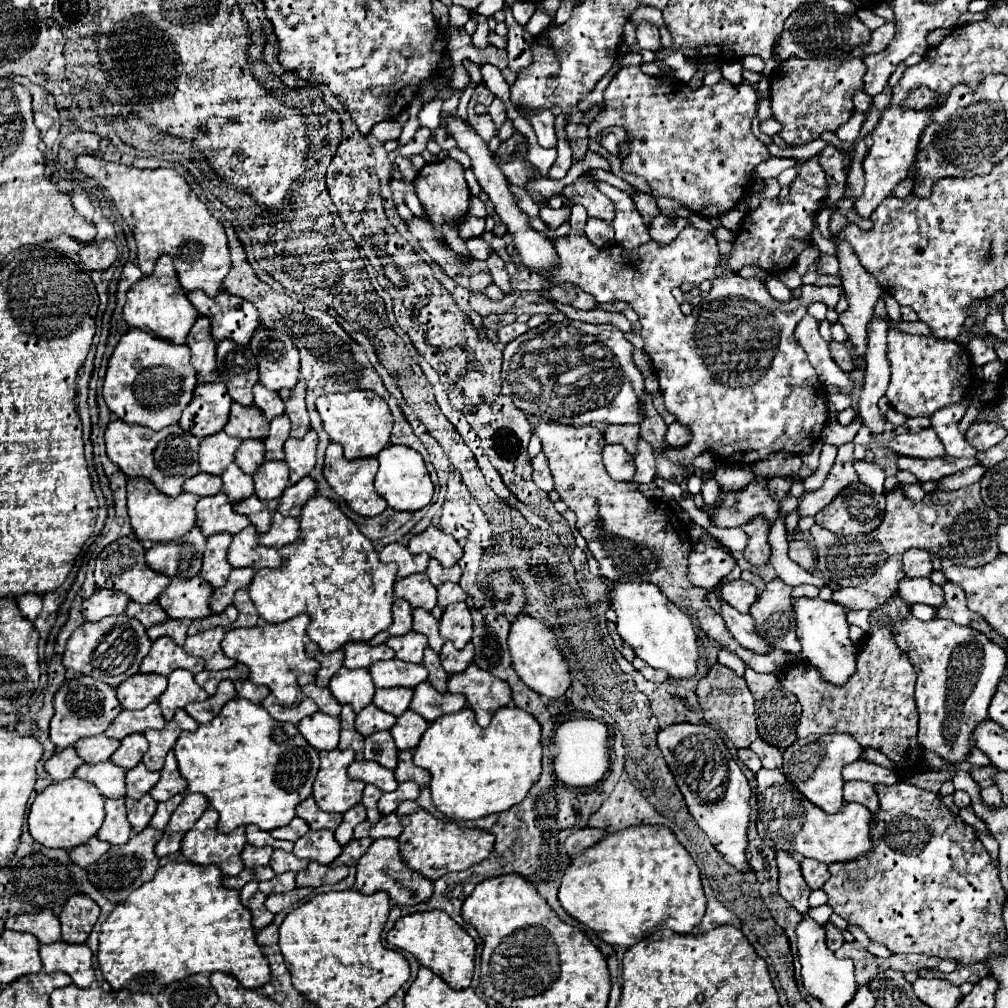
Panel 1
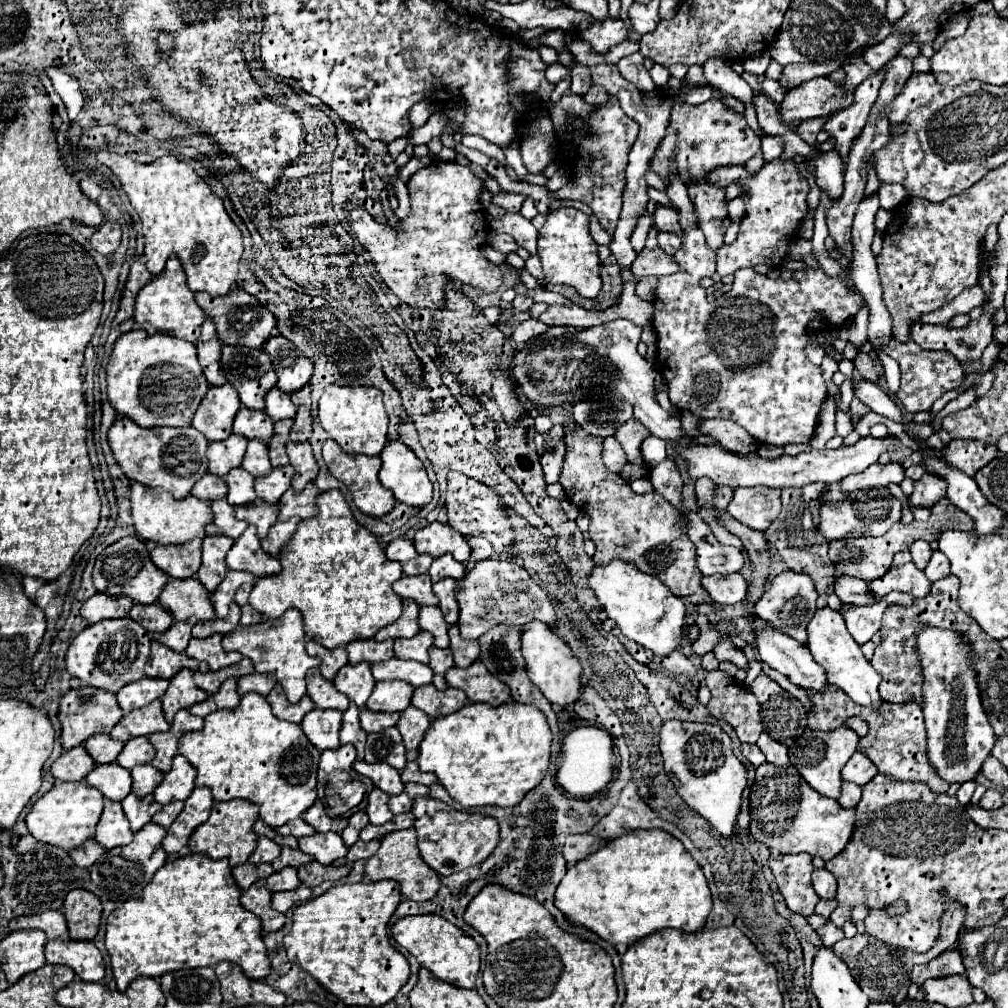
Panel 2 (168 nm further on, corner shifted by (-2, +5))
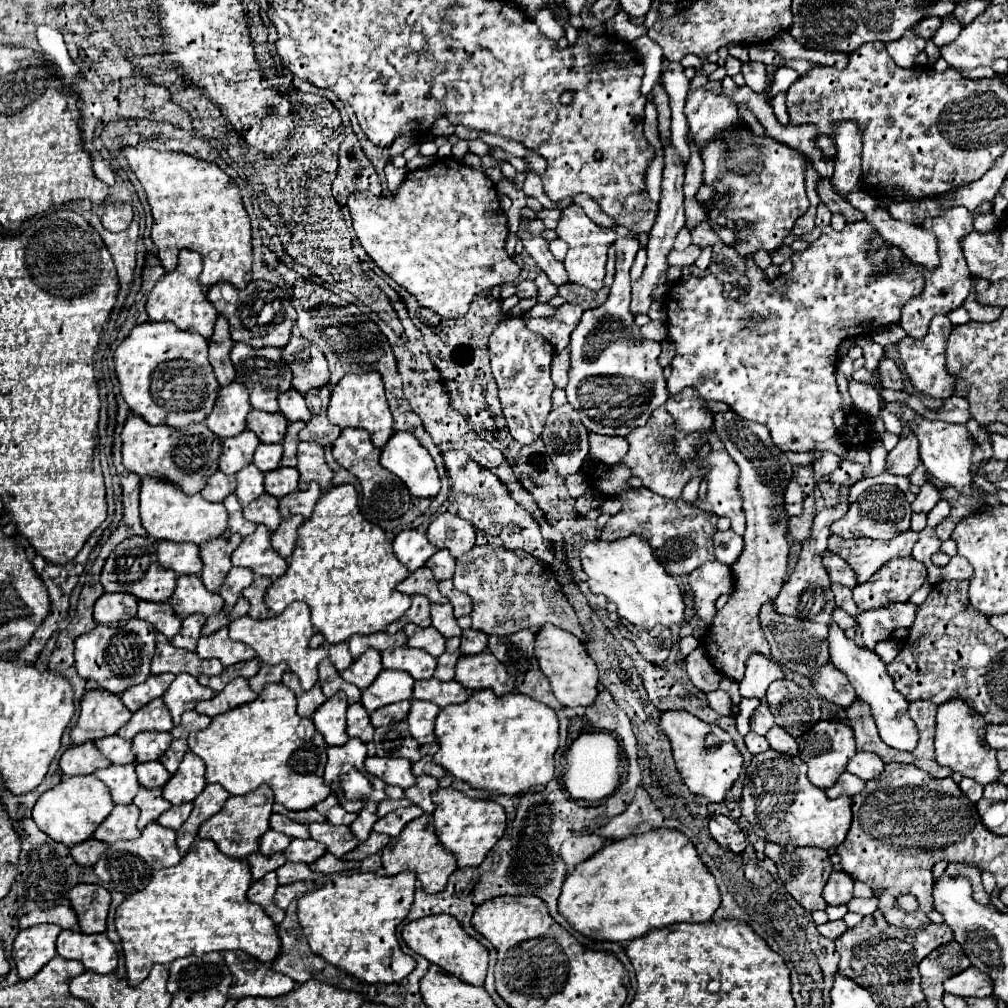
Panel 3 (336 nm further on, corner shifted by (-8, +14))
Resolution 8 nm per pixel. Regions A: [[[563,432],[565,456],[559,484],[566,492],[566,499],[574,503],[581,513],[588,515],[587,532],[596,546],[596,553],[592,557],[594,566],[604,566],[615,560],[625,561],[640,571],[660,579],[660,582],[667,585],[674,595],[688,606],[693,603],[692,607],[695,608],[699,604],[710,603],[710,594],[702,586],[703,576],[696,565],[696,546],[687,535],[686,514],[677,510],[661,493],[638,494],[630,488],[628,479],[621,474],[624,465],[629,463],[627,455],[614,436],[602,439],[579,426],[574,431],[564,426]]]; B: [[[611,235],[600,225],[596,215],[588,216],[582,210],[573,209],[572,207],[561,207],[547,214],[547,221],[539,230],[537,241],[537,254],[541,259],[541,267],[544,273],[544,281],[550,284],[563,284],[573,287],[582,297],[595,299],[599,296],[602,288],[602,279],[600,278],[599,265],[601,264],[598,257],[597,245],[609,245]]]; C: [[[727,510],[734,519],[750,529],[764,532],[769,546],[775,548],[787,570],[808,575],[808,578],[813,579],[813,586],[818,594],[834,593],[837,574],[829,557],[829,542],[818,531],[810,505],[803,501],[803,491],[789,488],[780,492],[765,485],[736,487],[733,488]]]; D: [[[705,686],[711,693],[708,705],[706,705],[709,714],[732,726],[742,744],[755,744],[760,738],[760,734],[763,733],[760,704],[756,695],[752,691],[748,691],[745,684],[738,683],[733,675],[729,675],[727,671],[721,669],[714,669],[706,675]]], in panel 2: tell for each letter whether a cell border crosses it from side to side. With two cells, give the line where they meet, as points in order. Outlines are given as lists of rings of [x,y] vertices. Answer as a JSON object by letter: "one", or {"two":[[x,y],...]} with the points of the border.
{"A":{"two":[[603,439],[602,462],[609,470],[620,474]]},"B":{"two":[[589,216],[589,234],[597,244]]},"C":{"two":[[781,492],[779,513],[765,531]]},"D":"one"}

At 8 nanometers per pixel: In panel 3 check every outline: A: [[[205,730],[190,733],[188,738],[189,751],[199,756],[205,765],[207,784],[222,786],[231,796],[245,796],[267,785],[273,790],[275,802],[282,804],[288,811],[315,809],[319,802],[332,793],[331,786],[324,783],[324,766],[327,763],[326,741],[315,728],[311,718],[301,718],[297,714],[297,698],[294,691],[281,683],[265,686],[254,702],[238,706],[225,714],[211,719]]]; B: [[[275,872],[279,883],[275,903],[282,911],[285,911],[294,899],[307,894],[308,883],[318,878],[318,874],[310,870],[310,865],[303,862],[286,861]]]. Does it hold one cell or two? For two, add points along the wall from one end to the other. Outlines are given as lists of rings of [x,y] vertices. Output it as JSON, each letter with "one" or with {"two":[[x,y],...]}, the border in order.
{"A":"one","B":{"two":[[308,882],[298,880],[279,885]]}}

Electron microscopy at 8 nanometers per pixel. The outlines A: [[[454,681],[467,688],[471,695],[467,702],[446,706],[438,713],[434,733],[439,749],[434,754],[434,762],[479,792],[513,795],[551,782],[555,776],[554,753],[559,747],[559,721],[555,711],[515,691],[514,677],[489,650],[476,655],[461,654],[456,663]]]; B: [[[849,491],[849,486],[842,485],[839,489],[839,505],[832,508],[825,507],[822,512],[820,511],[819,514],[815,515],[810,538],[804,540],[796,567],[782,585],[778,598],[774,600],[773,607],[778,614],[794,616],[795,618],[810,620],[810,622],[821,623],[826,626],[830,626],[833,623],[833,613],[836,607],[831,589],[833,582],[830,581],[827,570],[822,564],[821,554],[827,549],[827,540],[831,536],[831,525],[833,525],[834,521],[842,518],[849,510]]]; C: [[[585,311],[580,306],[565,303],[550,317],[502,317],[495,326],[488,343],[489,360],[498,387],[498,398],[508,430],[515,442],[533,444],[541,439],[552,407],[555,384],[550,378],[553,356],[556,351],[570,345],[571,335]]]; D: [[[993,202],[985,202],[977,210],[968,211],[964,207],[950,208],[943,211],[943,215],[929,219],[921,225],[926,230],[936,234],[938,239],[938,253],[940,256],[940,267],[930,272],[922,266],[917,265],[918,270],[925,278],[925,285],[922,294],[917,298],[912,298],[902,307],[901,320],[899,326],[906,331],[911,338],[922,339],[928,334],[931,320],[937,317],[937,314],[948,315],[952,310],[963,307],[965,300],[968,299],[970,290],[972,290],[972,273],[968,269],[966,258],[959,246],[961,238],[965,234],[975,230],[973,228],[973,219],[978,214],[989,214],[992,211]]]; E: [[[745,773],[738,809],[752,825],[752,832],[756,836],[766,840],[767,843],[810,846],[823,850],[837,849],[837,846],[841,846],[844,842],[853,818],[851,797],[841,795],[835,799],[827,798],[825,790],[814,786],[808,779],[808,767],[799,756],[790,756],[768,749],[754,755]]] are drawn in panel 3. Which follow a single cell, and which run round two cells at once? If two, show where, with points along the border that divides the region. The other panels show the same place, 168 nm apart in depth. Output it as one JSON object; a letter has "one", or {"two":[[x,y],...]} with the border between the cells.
{"A":{"two":[[514,691],[500,695],[489,688],[484,688],[471,693]]},"B":"one","C":{"two":[[525,317],[527,326],[539,333],[555,351]]},"D":"one","E":"one"}

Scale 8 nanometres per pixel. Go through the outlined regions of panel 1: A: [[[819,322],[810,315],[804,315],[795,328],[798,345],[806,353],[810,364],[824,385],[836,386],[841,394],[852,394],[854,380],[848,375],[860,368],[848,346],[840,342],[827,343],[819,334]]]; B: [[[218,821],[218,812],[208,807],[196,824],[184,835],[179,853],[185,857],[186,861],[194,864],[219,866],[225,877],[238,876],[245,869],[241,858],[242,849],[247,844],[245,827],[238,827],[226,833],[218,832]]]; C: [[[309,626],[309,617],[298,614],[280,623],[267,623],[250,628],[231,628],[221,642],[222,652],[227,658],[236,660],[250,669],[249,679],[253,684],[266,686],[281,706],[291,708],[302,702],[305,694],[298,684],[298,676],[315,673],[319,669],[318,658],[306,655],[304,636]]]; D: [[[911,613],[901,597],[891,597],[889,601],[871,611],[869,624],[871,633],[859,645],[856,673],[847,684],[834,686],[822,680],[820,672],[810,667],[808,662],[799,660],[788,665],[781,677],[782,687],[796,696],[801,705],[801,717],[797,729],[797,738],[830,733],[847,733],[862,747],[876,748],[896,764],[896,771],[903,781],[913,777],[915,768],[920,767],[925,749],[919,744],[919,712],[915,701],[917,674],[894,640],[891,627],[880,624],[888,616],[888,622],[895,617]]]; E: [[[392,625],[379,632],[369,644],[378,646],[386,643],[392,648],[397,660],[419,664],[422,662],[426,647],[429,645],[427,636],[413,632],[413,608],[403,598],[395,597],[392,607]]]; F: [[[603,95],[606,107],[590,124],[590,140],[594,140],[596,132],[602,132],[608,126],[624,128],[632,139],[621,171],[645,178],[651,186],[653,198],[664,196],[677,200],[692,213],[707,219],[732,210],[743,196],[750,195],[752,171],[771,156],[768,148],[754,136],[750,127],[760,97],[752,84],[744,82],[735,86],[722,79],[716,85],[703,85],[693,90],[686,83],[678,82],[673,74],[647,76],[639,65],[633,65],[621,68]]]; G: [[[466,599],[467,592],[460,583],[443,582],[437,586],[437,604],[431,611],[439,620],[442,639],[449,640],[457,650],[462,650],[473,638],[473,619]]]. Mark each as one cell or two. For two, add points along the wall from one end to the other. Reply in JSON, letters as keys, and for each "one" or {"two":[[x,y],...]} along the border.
{"A":{"two":[[829,343],[828,350],[831,358],[847,373]]},"B":"one","C":"one","D":"one","E":{"two":[[412,631],[410,630],[403,635],[391,636],[385,642]]},"F":"one","G":{"two":[[464,601],[450,603],[443,610],[439,621]]}}

